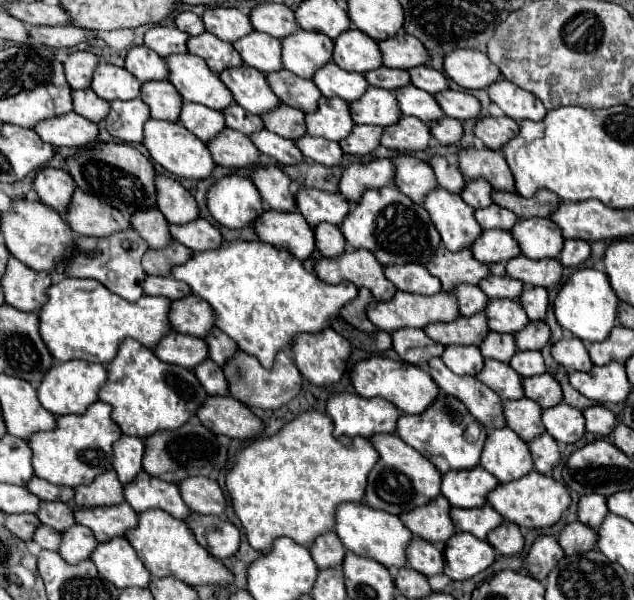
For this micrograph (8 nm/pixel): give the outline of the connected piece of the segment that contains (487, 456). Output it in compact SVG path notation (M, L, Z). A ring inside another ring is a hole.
M509 427L487 433L479 465L495 475L501 483L515 481L533 469L527 443L515 435Z

